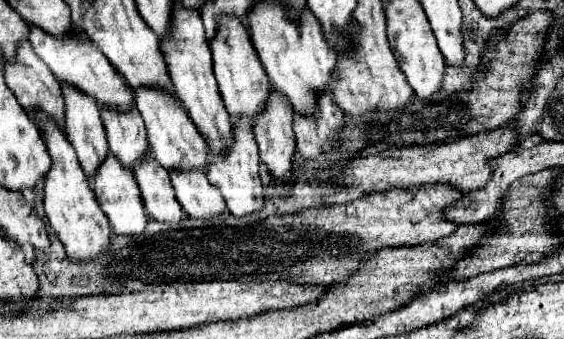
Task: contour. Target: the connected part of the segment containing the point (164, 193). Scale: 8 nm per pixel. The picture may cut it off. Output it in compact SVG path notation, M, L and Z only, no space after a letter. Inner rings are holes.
M147 156L137 164L135 180L141 190L143 206L155 222L179 224L187 216L181 210L181 204L175 200L169 172L165 172L153 156Z

